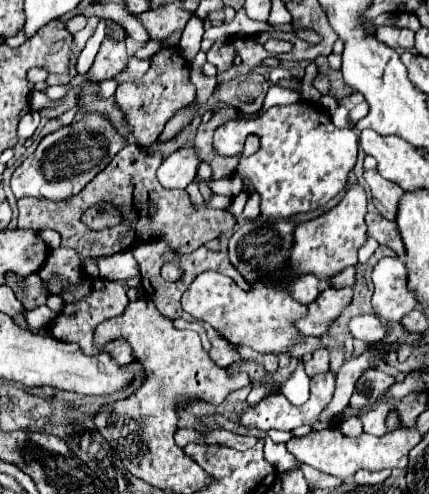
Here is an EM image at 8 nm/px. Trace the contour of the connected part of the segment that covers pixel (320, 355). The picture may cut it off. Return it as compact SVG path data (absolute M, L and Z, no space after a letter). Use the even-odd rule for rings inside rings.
M319 347L317 351L313 351L313 357L305 363L305 373L309 377L315 377L327 371L329 371L329 351L327 347Z

